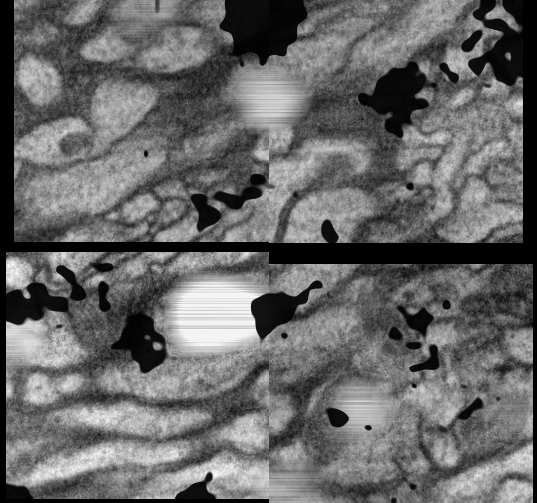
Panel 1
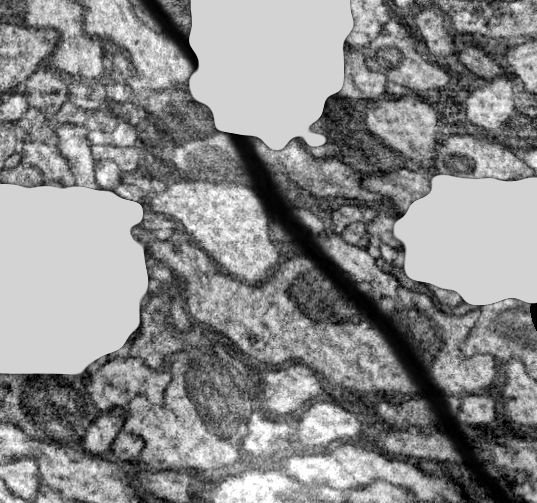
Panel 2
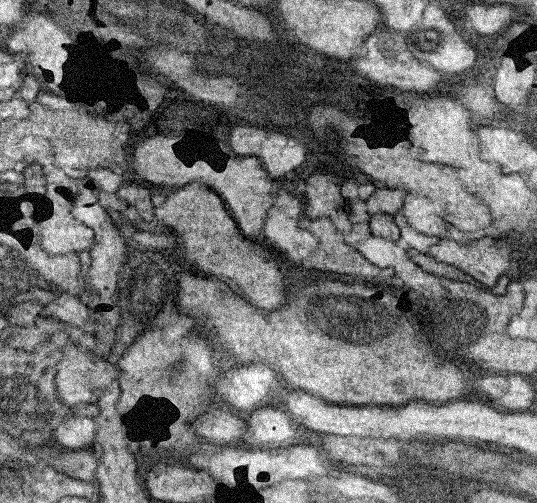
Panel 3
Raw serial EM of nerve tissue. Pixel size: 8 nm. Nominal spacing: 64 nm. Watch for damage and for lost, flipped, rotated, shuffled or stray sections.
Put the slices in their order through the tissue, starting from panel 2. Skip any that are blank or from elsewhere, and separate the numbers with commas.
2, 1, 3

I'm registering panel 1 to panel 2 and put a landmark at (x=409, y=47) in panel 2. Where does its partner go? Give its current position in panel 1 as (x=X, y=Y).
(x=117, y=21)

